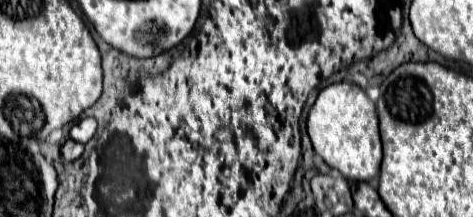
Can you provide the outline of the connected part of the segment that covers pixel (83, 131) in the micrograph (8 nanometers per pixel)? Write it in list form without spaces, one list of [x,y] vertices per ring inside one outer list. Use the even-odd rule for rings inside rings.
[[[85,117],[77,125],[73,125],[69,137],[79,143],[87,143],[95,135],[95,131],[97,131],[97,121],[93,117]]]

